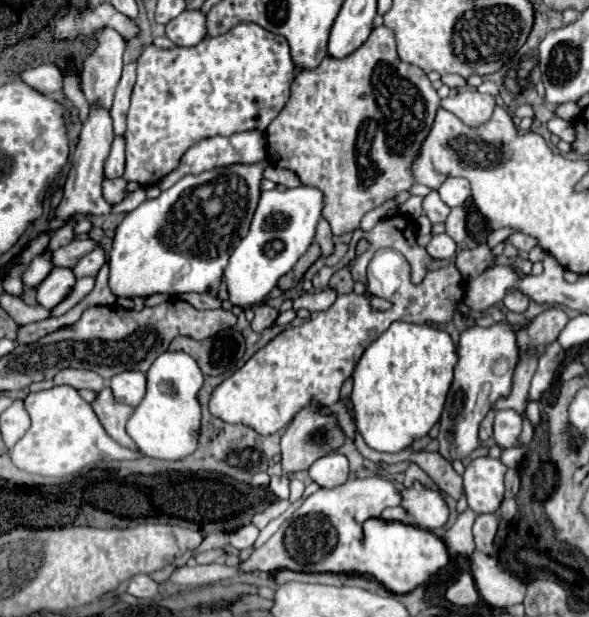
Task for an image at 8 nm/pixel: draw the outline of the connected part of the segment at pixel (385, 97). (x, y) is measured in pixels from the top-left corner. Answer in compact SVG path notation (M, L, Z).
M380 26L374 28L368 40L350 56L342 60L326 56L318 68L302 70L294 78L290 100L266 128L268 158L272 164L296 172L302 184L324 192L324 218L330 222L334 236L340 236L356 230L366 212L382 206L386 200L414 184L414 180L410 180L410 164L418 154L418 144L426 138L438 108L440 96L424 70L402 62L396 54L394 32Z

